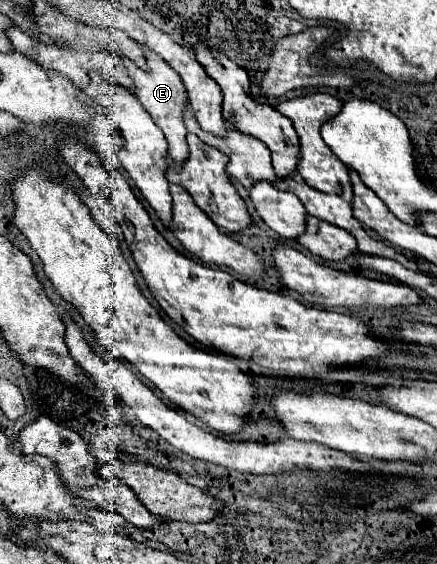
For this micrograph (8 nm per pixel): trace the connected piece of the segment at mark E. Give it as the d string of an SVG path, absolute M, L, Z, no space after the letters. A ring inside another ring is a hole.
M146 50L144 54L148 58L148 68L150 68L148 72L140 70L134 62L130 62L124 56L122 56L122 62L126 64L128 74L130 74L130 78L136 84L136 96L138 96L138 100L142 102L142 106L146 108L146 112L152 116L152 120L156 122L156 126L162 128L162 132L164 132L164 136L168 140L168 146L170 146L168 148L168 156L170 156L170 160L174 162L174 166L182 166L184 160L188 158L188 144L186 144L188 130L184 128L184 120L182 120L182 112L184 112L186 100L188 100L184 82L180 80L180 76L160 56L156 56L156 52Z

